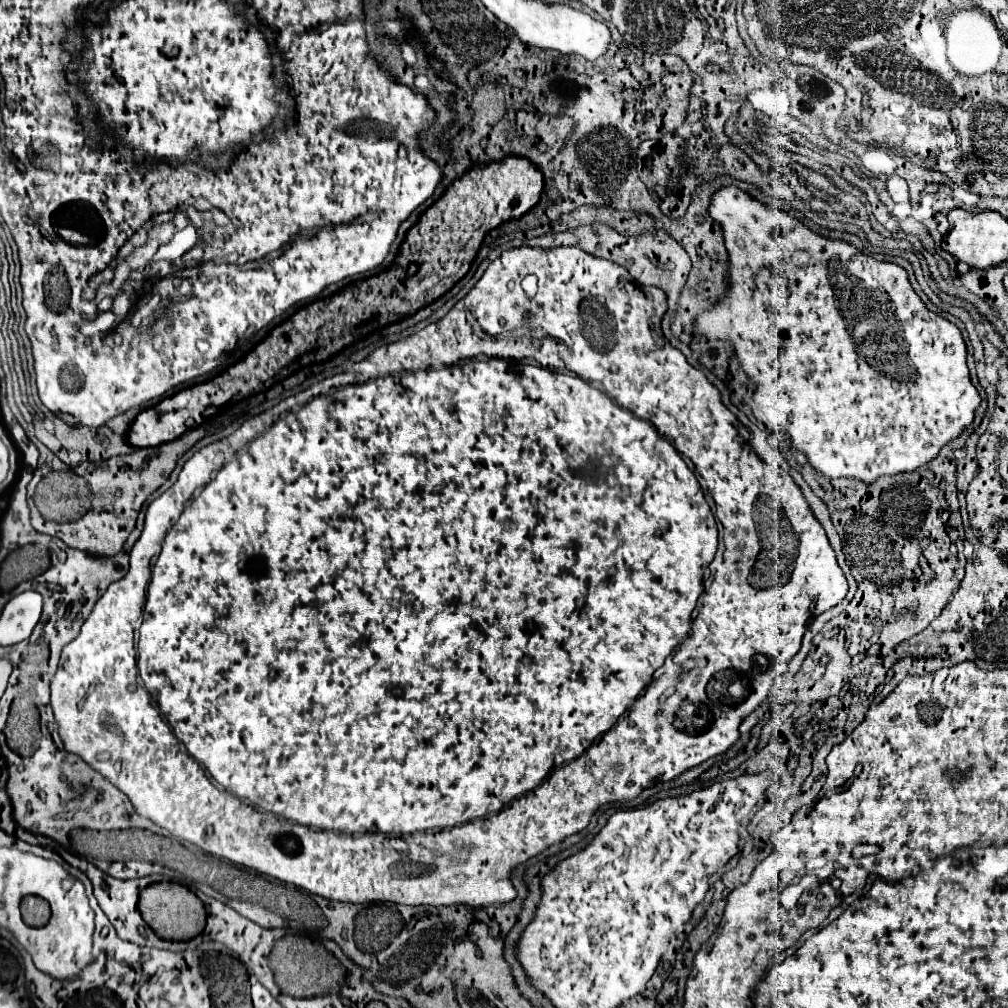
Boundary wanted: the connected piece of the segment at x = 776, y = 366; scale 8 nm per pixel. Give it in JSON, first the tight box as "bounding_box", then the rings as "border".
{"bounding_box":[692,185,982,485],"border":[[[724,185],[710,197],[708,215],[722,227],[722,233],[724,233],[724,245],[728,251],[728,273],[726,273],[728,285],[726,285],[724,293],[720,295],[721,300],[716,301],[710,309],[706,309],[702,315],[698,315],[694,319],[692,333],[702,335],[706,339],[732,341],[734,353],[736,353],[736,359],[738,359],[742,371],[748,375],[748,379],[752,379],[756,383],[756,393],[754,393],[756,405],[760,407],[760,411],[764,413],[766,419],[776,419],[776,429],[786,431],[790,435],[794,449],[804,453],[806,459],[810,461],[810,465],[818,473],[822,473],[830,479],[852,477],[852,479],[858,479],[866,485],[878,481],[884,475],[912,473],[912,471],[928,465],[930,461],[934,461],[938,457],[938,451],[954,437],[960,437],[960,433],[974,421],[974,411],[978,409],[982,399],[970,381],[970,373],[966,367],[966,345],[960,335],[960,329],[954,323],[946,321],[944,317],[926,309],[922,299],[914,293],[914,289],[908,281],[906,269],[902,269],[896,263],[878,261],[874,257],[868,257],[844,239],[826,239],[826,237],[814,233],[812,229],[808,229],[802,221],[790,217],[786,211],[772,209],[768,203],[762,203],[762,201],[750,197],[746,191],[738,189],[736,185]]]}

